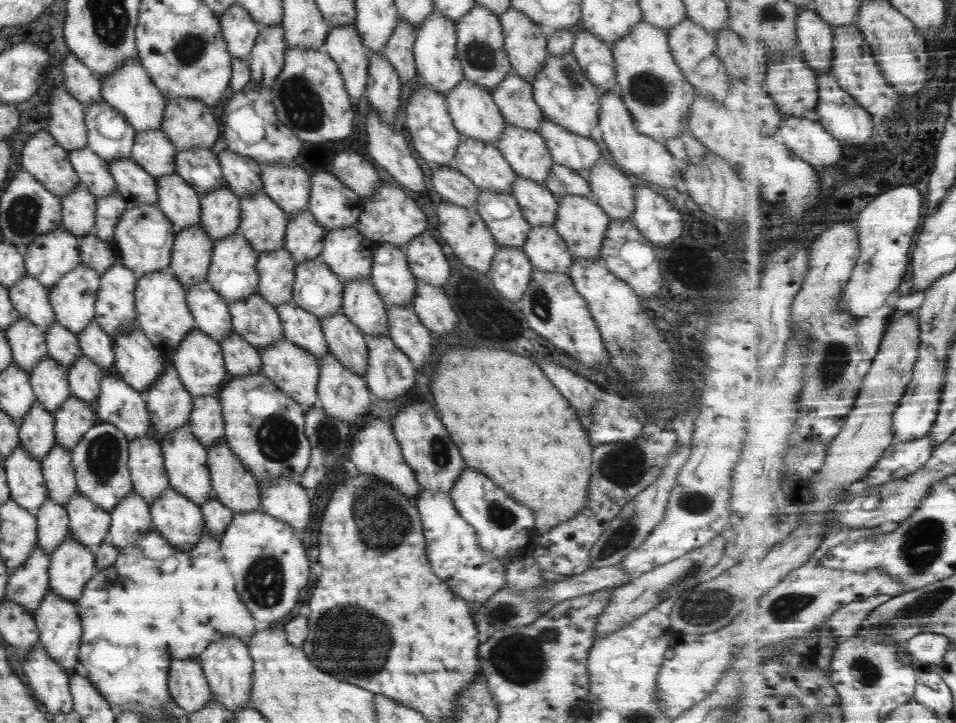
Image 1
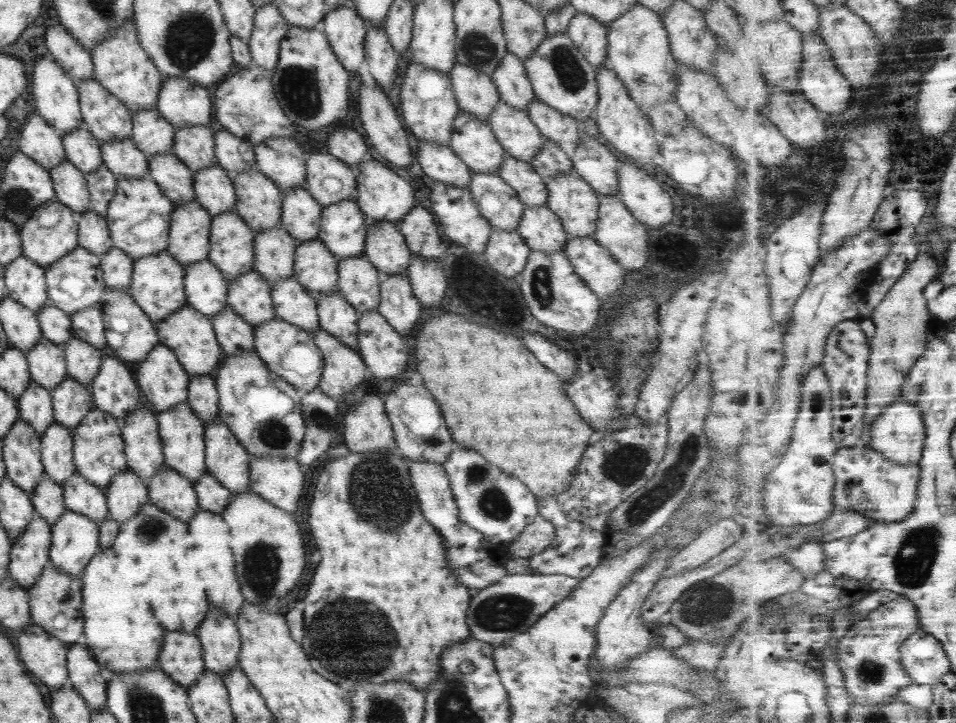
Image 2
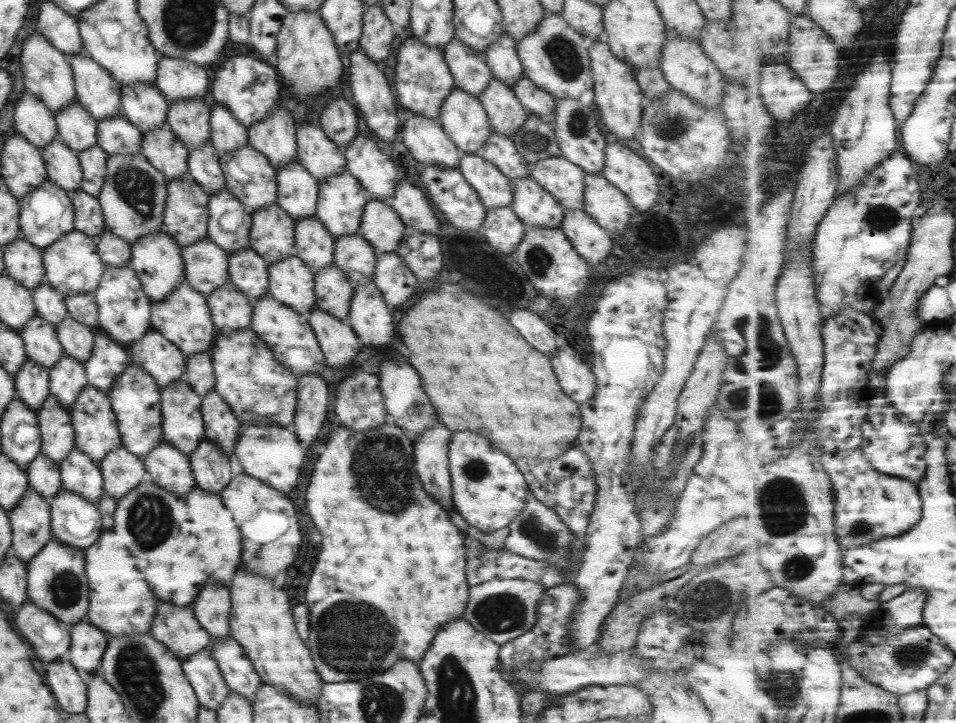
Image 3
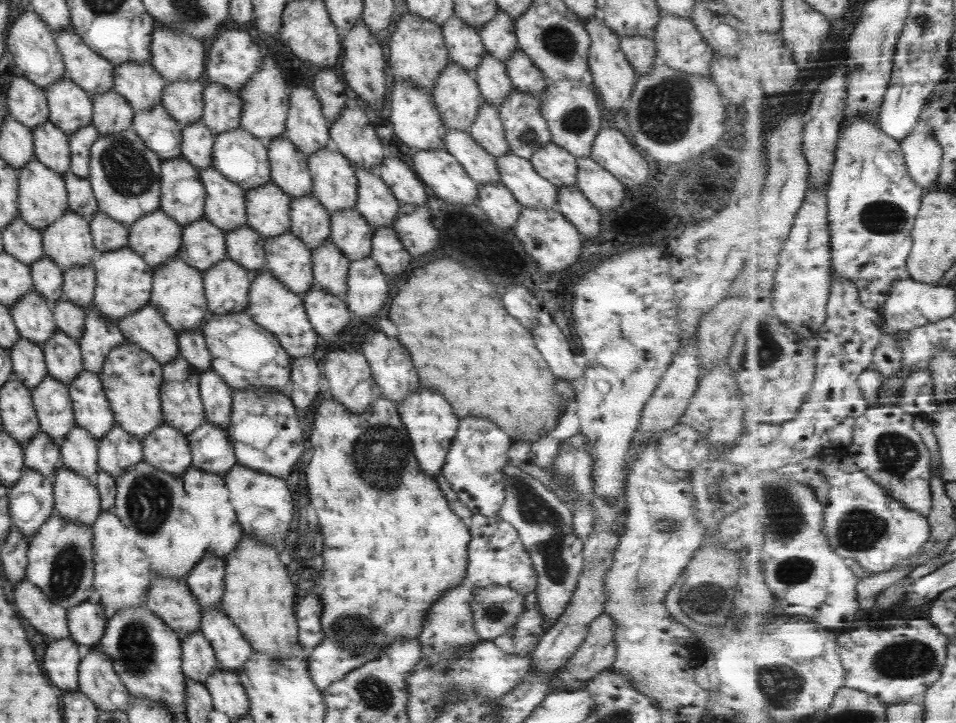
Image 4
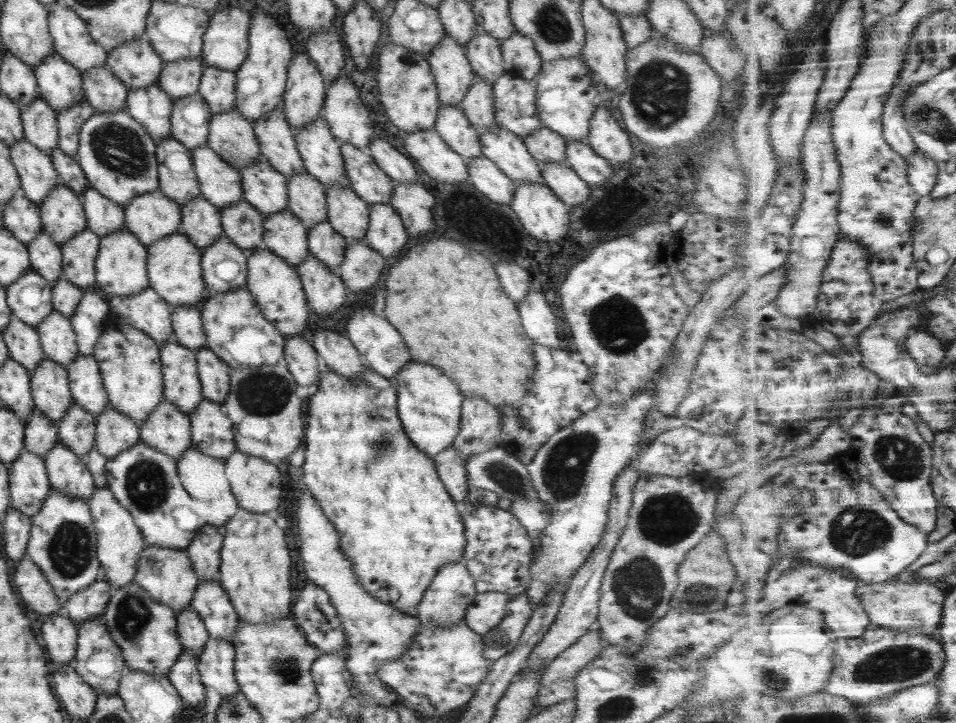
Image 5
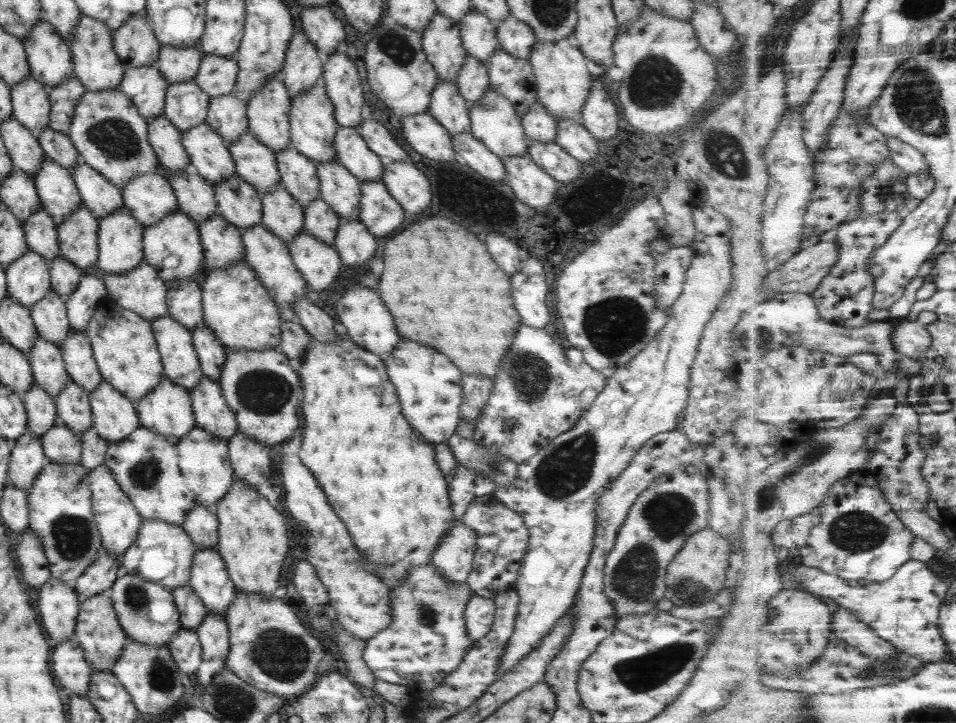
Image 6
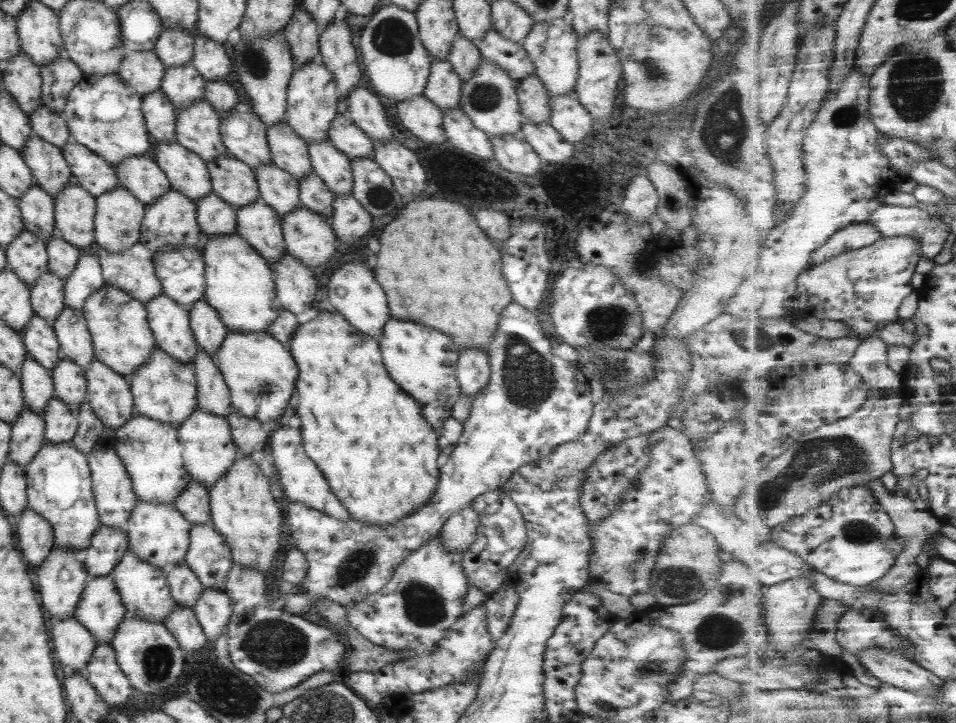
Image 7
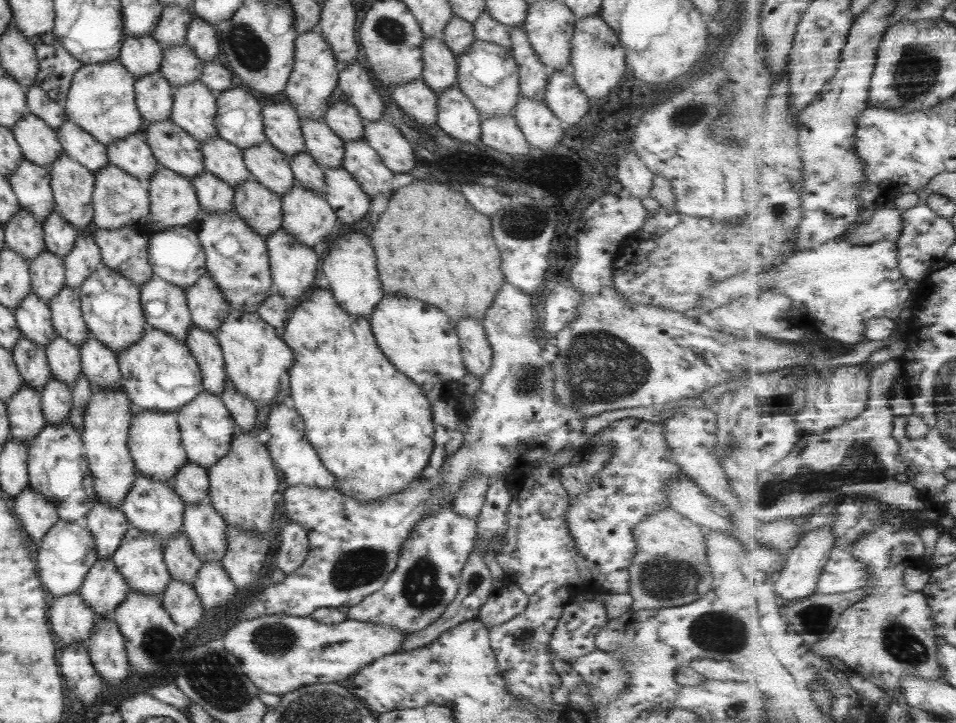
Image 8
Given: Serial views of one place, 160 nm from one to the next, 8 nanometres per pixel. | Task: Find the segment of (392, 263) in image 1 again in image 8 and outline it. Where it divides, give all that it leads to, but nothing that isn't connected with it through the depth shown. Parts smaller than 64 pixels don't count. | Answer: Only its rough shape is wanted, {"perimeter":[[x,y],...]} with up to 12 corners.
{"perimeter":[[348,100],[321,119],[342,141],[362,138],[363,120]]}

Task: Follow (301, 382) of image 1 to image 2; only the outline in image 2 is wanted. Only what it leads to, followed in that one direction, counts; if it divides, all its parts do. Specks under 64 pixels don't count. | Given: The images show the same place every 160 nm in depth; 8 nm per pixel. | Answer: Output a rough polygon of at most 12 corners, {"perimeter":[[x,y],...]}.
{"perimeter":[[277,317],[252,333],[256,355],[281,376],[289,346],[316,349],[310,333]]}

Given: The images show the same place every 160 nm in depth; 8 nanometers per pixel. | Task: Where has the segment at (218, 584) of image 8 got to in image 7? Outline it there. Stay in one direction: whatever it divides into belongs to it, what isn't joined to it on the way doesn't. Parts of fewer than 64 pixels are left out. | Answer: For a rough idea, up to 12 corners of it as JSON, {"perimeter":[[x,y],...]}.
{"perimeter":[[202,589],[192,611],[207,642],[232,613],[223,590]]}

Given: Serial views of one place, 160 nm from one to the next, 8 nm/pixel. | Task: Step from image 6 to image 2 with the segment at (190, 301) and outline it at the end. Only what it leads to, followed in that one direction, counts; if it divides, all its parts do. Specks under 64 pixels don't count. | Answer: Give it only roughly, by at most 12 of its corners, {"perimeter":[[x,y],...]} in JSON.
{"perimeter":[[190,375],[186,403],[202,423],[218,416],[213,375]]}

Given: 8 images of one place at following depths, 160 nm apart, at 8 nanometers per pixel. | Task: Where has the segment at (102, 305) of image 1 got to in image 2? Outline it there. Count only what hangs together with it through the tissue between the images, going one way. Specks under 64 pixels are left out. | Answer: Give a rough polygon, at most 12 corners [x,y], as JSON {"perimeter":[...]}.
{"perimeter":[[113,246],[99,257],[104,289],[128,290],[134,263]]}

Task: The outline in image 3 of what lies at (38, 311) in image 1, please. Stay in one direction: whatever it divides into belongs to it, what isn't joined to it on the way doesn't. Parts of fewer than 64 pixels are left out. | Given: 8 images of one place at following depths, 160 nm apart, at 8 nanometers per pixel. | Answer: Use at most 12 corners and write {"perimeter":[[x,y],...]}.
{"perimeter":[[19,235],[2,249],[4,272],[31,291],[44,280],[42,251]]}

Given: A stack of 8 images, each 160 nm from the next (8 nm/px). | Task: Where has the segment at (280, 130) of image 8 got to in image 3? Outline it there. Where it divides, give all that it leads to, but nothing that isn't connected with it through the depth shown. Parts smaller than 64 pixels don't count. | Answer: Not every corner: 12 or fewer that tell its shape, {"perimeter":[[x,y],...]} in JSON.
{"perimeter":[[315,214],[294,223],[292,254],[313,273],[332,264],[334,238]]}

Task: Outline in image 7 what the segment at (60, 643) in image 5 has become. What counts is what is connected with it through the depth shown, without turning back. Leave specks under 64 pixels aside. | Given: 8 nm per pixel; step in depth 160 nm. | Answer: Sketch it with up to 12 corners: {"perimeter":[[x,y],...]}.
{"perimeter":[[53,546],[35,572],[51,621],[72,614],[92,579],[77,550]]}

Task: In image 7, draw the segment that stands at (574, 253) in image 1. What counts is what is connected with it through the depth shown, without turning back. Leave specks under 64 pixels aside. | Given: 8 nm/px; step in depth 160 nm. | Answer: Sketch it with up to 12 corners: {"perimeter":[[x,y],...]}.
{"perimeter":[[534,74],[517,83],[525,120],[546,122],[551,98]]}

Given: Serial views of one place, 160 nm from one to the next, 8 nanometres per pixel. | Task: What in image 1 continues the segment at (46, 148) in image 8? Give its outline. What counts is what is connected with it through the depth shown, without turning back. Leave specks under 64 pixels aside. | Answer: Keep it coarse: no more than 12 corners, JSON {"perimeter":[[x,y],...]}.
{"perimeter":[[78,264],[48,289],[69,332],[94,318],[100,275]]}

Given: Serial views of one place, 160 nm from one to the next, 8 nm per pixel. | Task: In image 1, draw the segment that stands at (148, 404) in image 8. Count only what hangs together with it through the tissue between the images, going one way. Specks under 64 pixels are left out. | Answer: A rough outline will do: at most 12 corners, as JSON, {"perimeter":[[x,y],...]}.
{"perimeter":[[166,488],[149,504],[151,525],[189,552],[204,530],[196,504]]}

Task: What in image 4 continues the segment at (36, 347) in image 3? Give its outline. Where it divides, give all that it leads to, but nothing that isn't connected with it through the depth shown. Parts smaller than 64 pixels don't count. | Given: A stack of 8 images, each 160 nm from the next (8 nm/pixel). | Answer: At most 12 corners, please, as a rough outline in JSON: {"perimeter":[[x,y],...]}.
{"perimeter":[[32,288],[9,310],[18,336],[39,346],[56,330]]}

